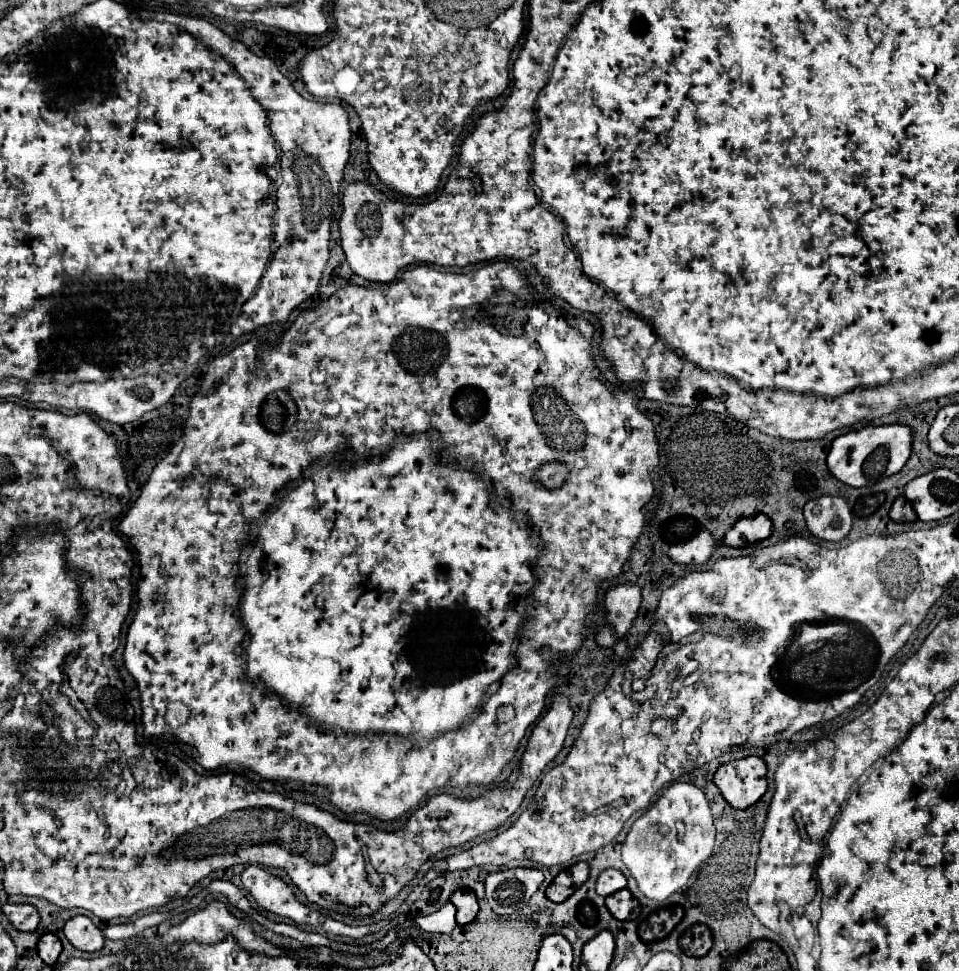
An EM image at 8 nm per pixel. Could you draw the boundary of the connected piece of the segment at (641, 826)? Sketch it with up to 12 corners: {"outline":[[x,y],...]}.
{"outline":[[673,783],[631,827],[623,863],[665,901],[711,855],[709,803]]}

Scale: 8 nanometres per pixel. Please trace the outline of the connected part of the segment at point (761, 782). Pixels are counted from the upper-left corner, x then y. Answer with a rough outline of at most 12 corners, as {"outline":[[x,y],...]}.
{"outline":[[761,757],[729,761],[713,781],[731,807],[767,791]]}

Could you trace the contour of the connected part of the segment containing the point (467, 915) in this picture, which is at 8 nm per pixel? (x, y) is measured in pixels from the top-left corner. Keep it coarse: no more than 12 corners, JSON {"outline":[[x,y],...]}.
{"outline":[[469,889],[455,891],[457,923],[467,925],[477,917],[477,897]]}

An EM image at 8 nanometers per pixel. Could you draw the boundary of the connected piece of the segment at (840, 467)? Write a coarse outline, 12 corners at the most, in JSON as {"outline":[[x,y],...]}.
{"outline":[[867,425],[833,441],[827,467],[851,487],[901,471],[911,427]]}

